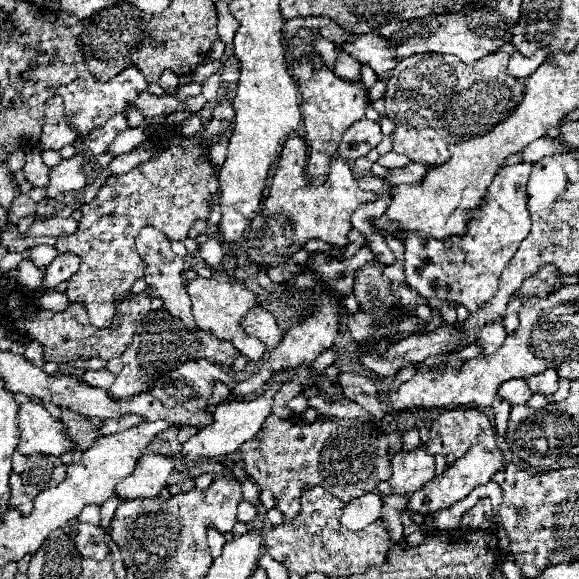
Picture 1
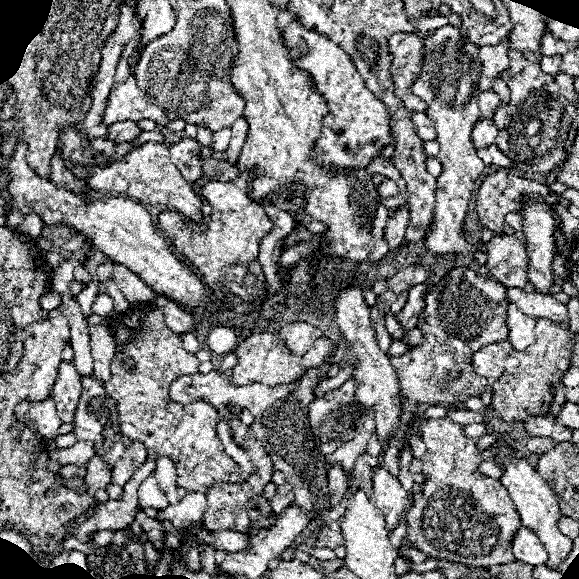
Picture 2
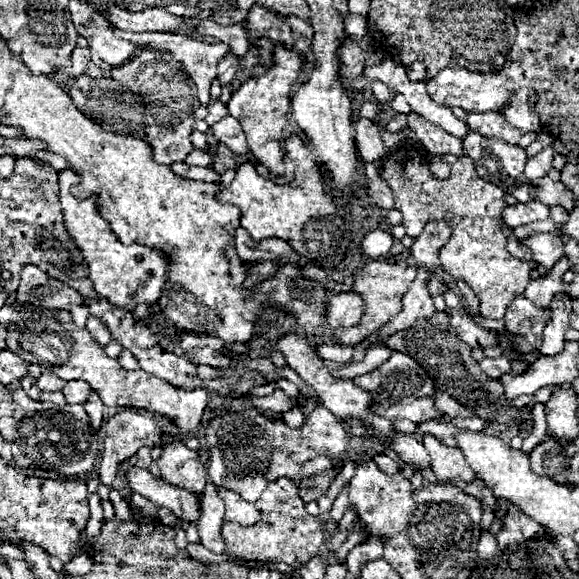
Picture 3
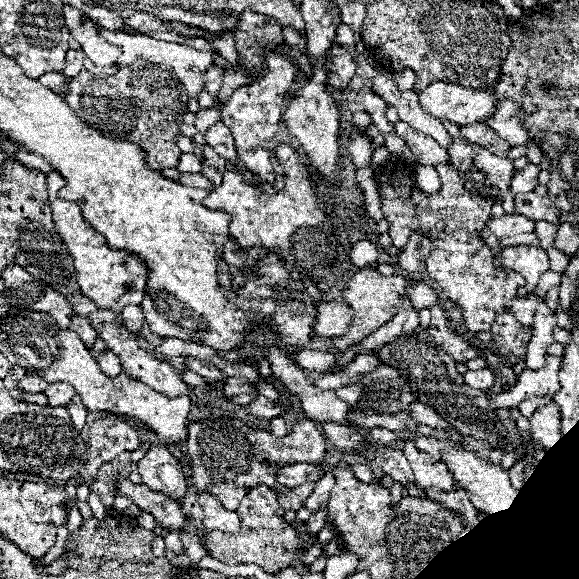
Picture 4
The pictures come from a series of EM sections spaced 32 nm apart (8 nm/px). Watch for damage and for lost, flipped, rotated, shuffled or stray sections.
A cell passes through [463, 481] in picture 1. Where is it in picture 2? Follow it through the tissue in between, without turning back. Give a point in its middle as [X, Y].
[539, 225]

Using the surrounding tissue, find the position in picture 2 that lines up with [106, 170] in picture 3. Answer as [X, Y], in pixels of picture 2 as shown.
[272, 63]

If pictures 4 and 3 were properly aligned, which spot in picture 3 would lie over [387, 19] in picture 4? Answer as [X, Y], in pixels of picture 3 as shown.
[394, 9]

